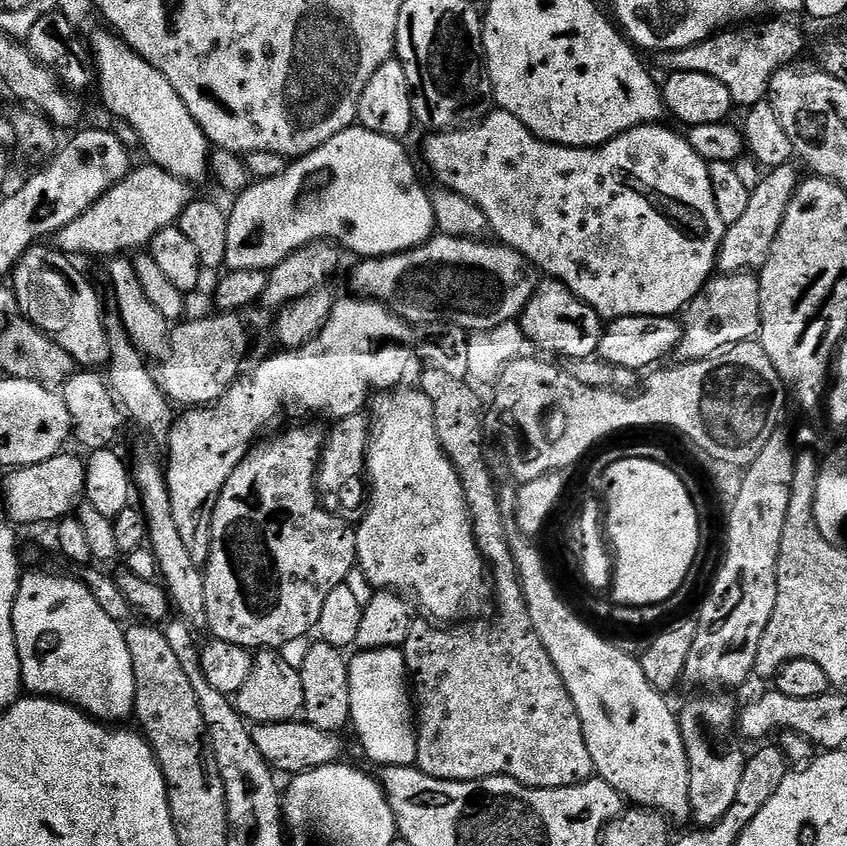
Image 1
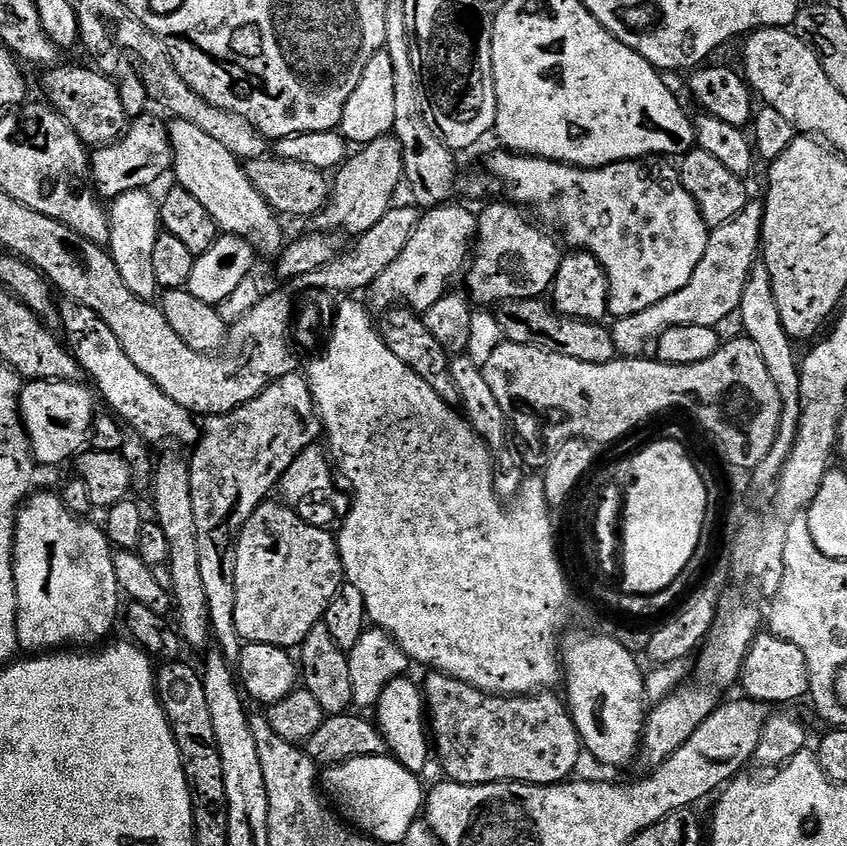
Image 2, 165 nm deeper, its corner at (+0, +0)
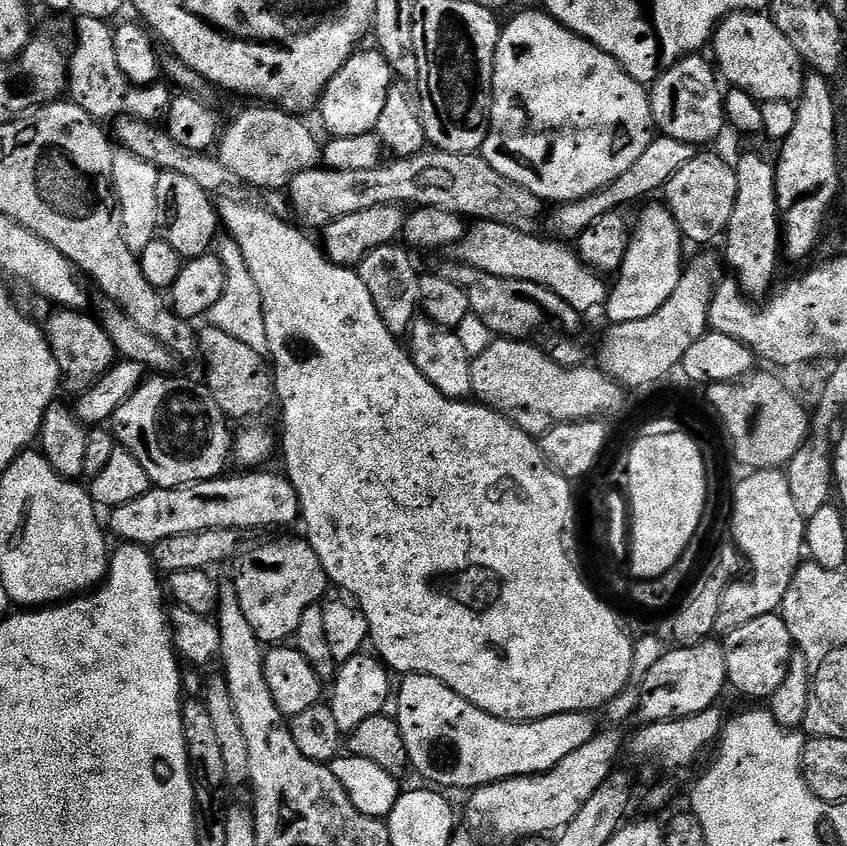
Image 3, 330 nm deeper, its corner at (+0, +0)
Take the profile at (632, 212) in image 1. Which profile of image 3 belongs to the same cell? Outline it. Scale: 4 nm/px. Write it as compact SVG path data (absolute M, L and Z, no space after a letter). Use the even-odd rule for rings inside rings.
M648 202L643 205L644 213L640 216L640 224L635 225L632 241L626 250L626 258L622 262L618 275L608 293L608 320L611 323L633 322L647 318L677 289L679 280L684 275L686 241L680 235L678 222L670 214L663 203Z

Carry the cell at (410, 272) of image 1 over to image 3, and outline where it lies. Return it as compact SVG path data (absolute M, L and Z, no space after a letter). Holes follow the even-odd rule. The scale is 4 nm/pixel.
M657 135L648 144L642 158L638 158L638 162L634 162L634 166L630 166L630 170L626 170L626 174L622 174L614 182L610 182L605 188L590 194L584 200L569 200L553 207L556 209L553 212L551 209L546 220L547 227L548 224L552 227L551 235L564 242L575 241L576 237L582 234L582 230L586 230L586 226L590 226L590 222L602 218L602 214L623 209L628 206L624 204L632 204L635 200L644 202L655 197L652 195L655 192L657 195L664 189L666 182L670 182L670 178L674 178L674 174L678 174L678 170L682 170L682 166L686 166L686 162L690 162L690 158L694 158L696 155L698 155L697 149L691 144L680 142L677 138Z

